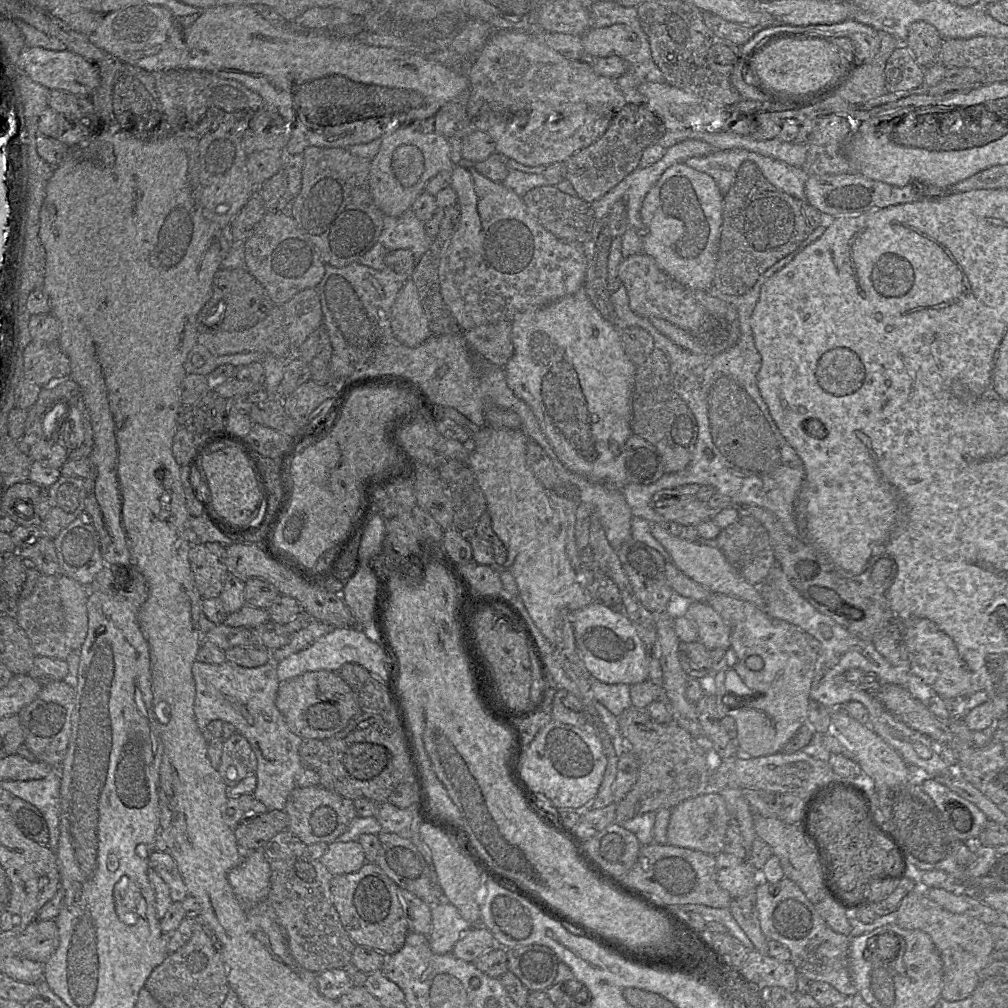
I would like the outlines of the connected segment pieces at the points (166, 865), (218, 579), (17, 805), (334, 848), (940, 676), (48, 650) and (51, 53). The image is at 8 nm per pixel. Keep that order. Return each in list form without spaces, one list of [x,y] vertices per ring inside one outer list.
[[[152,850],[149,865],[168,884],[173,902],[182,902],[189,894],[178,866],[168,851]]]
[[[203,543],[190,547],[189,561],[201,598],[219,597],[228,574],[223,561],[212,554]]]
[[[13,797],[6,807],[20,831],[40,845],[48,845],[49,832],[41,812],[32,804]]]
[[[334,841],[318,859],[333,875],[357,872],[365,864],[365,854],[358,841]]]
[[[927,618],[905,621],[905,645],[912,674],[921,678],[943,699],[974,694],[971,671],[961,658],[951,637]]]
[[[42,574],[32,592],[18,602],[16,620],[26,632],[31,641],[33,651],[37,656],[66,660],[72,649],[66,637],[66,622],[59,593],[59,577]]]
[[[25,46],[19,55],[19,66],[32,80],[50,90],[61,90],[77,96],[90,98],[100,82],[95,63],[68,49],[56,51],[39,46]]]

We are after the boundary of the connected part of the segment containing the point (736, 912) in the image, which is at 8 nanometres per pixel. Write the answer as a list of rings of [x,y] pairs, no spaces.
[[[756,889],[740,898],[733,899],[728,909],[752,942],[754,949],[762,955],[768,955],[767,938],[761,931],[756,908]]]

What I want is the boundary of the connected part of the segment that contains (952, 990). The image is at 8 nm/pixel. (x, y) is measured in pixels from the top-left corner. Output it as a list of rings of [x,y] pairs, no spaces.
[[[912,891],[897,908],[897,924],[905,929],[918,929],[930,935],[943,964],[941,998],[959,1001],[970,997],[980,983],[980,972],[991,962],[993,939],[988,925],[981,920],[946,910],[930,900],[923,891]]]

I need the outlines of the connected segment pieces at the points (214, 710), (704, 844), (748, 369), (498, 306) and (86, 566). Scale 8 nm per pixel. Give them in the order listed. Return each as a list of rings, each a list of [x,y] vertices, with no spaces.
[[[312,620],[307,627],[291,635],[287,645],[270,651],[271,661],[263,666],[247,668],[228,661],[208,664],[198,660],[192,665],[196,688],[193,710],[199,729],[204,731],[213,720],[229,722],[248,740],[257,758],[257,785],[252,795],[262,802],[268,811],[285,809],[287,797],[296,787],[297,775],[303,767],[298,752],[302,738],[288,728],[276,706],[280,685],[276,663],[310,647],[334,628],[336,627]]]
[[[709,792],[680,802],[671,810],[667,828],[668,844],[717,856],[723,852],[724,838],[730,825],[725,801],[720,793]]]
[[[819,225],[794,252],[766,270],[747,293],[732,296],[721,293],[714,287],[707,291],[710,296],[732,305],[737,310],[740,322],[740,337],[736,345],[717,355],[693,354],[673,343],[649,319],[631,310],[623,284],[610,295],[615,313],[611,323],[620,331],[641,327],[653,337],[655,347],[661,349],[669,360],[674,391],[687,404],[698,425],[697,442],[686,468],[679,472],[664,473],[656,482],[648,485],[627,483],[621,488],[633,514],[631,537],[657,550],[666,561],[671,561],[669,553],[651,536],[651,525],[661,525],[665,519],[652,509],[650,501],[660,490],[677,489],[687,484],[712,486],[717,492],[730,497],[736,507],[763,507],[776,515],[786,532],[798,537],[793,508],[804,481],[804,465],[780,433],[760,395],[757,374],[762,360],[755,346],[750,319],[763,284],[806,246],[820,238],[825,230]]]
[[[460,164],[455,165],[451,172],[450,187],[452,187],[457,194],[457,204],[460,207],[460,219],[458,228],[444,250],[444,256],[439,265],[439,282],[443,300],[462,331],[467,331],[481,325],[492,324],[503,320],[512,321],[514,316],[520,312],[545,307],[563,297],[574,294],[583,287],[589,261],[585,257],[581,244],[560,240],[547,231],[529,214],[523,199],[515,192],[505,187],[502,183],[497,183],[486,178],[478,173],[473,167],[462,166]]]
[[[85,511],[54,539],[62,569],[66,575],[89,587],[106,566],[101,554],[100,538]]]

